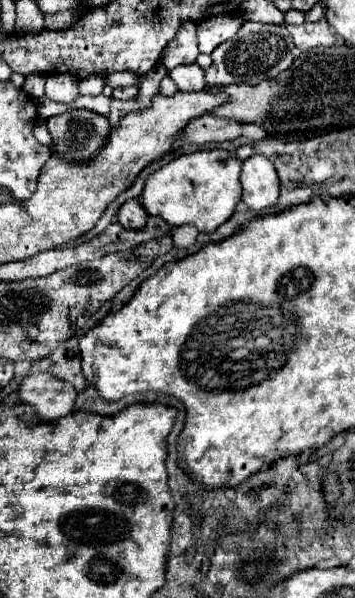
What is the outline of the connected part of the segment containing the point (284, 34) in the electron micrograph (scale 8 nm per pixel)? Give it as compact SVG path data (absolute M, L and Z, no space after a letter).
M247 21L233 39L221 43L211 53L213 63L205 71L207 85L231 85L231 83L255 85L261 83L263 79L273 79L279 73L287 71L287 67L291 67L293 47L295 45L291 33L287 31L285 25L265 25L265 23Z

